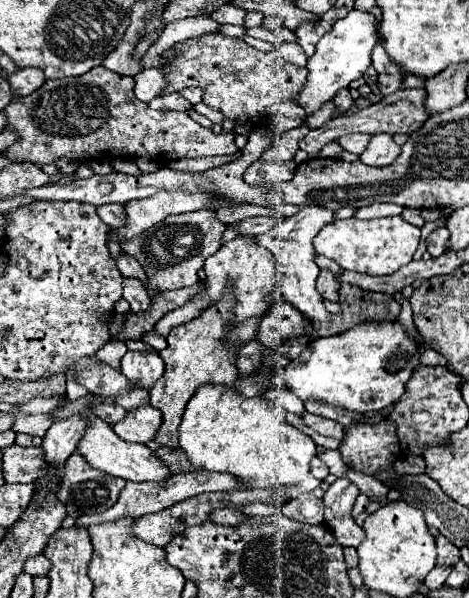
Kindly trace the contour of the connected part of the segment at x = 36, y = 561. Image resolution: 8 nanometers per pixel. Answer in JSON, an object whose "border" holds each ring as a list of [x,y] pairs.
{"border":[[[44,555],[30,557],[30,559],[24,563],[24,573],[32,575],[32,577],[46,577],[48,571],[50,571],[50,561],[48,561]]]}

